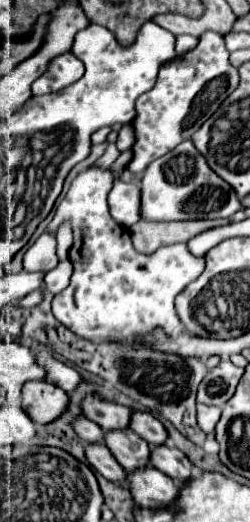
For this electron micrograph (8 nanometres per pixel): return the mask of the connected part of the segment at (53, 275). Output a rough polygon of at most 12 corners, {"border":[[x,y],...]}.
{"border":[[59,262],[45,274],[47,292],[55,296],[69,286],[71,262]]}

